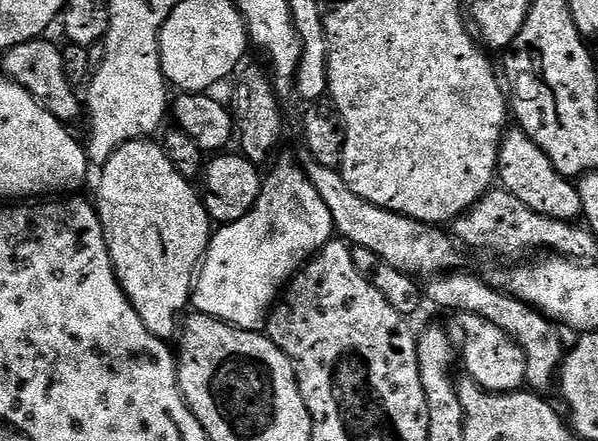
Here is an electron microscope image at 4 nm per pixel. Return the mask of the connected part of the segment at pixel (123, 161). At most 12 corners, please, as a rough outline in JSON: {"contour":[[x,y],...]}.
{"contour":[[124,141],[99,177],[129,303],[170,342],[213,222],[162,144]]}

